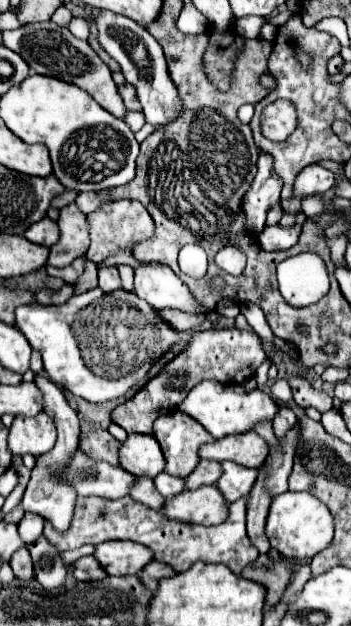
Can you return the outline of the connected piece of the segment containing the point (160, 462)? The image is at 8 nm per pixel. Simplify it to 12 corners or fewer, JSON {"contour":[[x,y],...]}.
{"contour":[[128,434],[120,466],[154,478],[166,464],[150,434]]}

